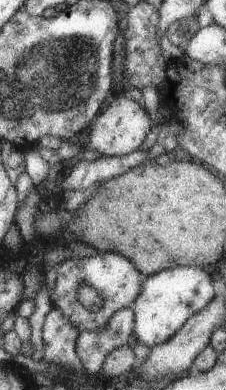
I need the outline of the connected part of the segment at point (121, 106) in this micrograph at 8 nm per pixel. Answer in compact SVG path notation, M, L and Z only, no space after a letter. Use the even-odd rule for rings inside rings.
M119 95L92 123L88 147L98 151L102 156L125 156L138 150L152 127L152 119L138 102L129 100L126 95Z

